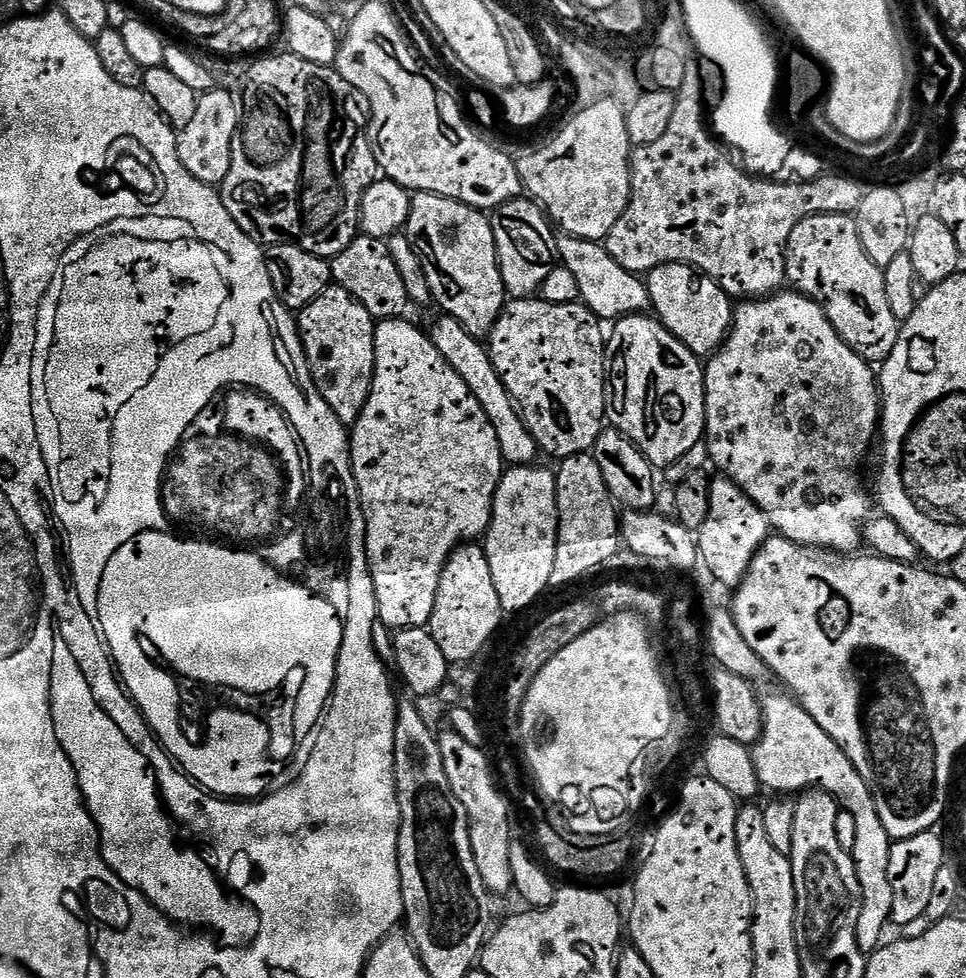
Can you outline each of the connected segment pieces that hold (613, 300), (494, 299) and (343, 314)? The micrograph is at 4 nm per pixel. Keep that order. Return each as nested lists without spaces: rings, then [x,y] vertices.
[[[568,232],[555,233],[559,263],[578,282],[580,300],[601,322],[615,322],[624,316],[647,313],[652,306],[647,283],[637,273],[626,270],[619,262],[610,258],[607,247],[598,240],[583,240]]]
[[[418,192],[412,196],[406,235],[421,260],[426,282],[432,291],[432,299],[436,304],[440,303],[439,311],[445,316],[453,316],[470,335],[477,338],[487,337],[506,303],[491,219],[481,209],[472,208],[460,200],[451,200],[433,192]]]
[[[339,286],[322,290],[314,302],[298,312],[298,335],[312,369],[314,386],[345,426],[358,422],[366,398],[370,398],[376,361],[376,325],[370,310]]]

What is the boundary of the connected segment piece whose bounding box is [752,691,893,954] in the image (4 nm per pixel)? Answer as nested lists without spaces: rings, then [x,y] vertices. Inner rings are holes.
[[[783,691],[773,696],[764,696],[764,733],[752,748],[752,761],[761,785],[772,794],[792,794],[795,788],[808,790],[815,786],[836,797],[836,803],[843,811],[848,812],[855,822],[855,842],[851,848],[855,873],[858,874],[861,889],[861,908],[856,937],[859,948],[870,954],[878,948],[878,937],[885,921],[892,917],[893,890],[889,880],[890,850],[893,841],[889,832],[878,818],[873,794],[866,786],[862,774],[854,770],[850,758],[810,718],[810,714],[791,695]]]

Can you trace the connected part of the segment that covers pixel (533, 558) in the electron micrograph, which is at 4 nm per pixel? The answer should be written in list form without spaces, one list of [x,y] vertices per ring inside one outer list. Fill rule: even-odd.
[[[512,466],[504,473],[504,477],[498,482],[498,490],[494,494],[492,503],[492,521],[488,531],[482,540],[482,547],[486,558],[490,562],[490,578],[494,578],[494,590],[498,592],[498,602],[504,607],[505,613],[524,612],[544,591],[549,591],[550,574],[554,570],[554,550],[556,549],[556,535],[560,519],[558,518],[558,506],[556,505],[556,473],[550,467],[540,468],[541,466]]]

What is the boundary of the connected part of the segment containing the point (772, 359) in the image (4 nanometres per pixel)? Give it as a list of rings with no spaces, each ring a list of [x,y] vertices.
[[[780,290],[767,298],[748,298],[735,305],[732,327],[728,339],[707,357],[704,364],[704,397],[706,398],[706,422],[704,440],[708,444],[708,456],[717,473],[734,481],[763,510],[769,525],[790,542],[809,550],[831,550],[836,554],[852,554],[862,544],[862,529],[874,508],[874,500],[864,489],[864,480],[856,471],[868,456],[878,436],[882,401],[878,391],[878,376],[871,372],[869,361],[863,360],[855,350],[834,330],[815,300],[795,290]]]

